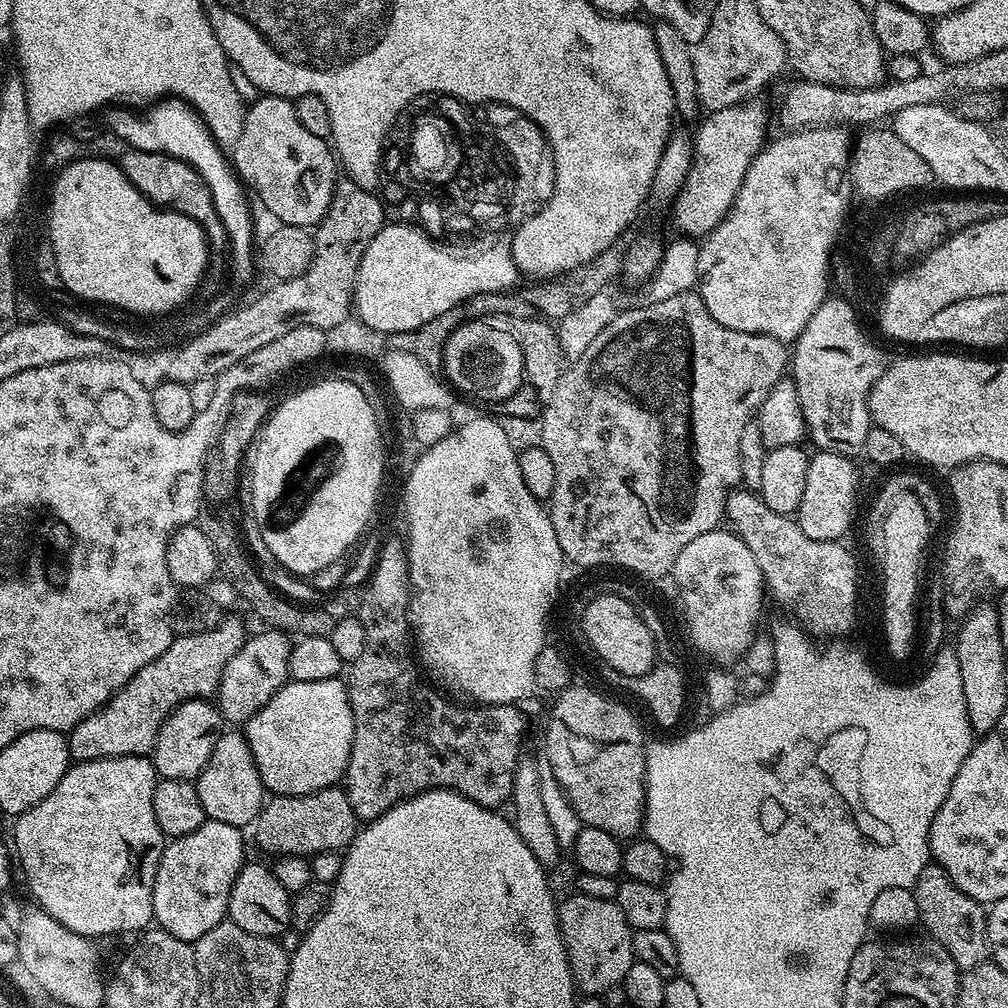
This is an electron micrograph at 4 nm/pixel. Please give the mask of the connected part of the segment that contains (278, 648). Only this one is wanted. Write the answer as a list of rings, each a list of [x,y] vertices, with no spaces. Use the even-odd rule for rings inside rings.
[[[260,630],[257,636],[249,635],[245,639],[244,645],[236,651],[234,658],[230,658],[230,662],[226,662],[226,670],[222,670],[222,678],[220,685],[216,688],[215,699],[218,701],[220,715],[225,721],[228,720],[229,725],[243,726],[254,714],[258,714],[258,710],[262,710],[262,706],[266,706],[266,702],[270,702],[270,698],[274,698],[274,694],[278,694],[278,690],[289,683],[288,663],[290,662],[290,650],[292,649],[292,640],[285,633],[273,630]]]

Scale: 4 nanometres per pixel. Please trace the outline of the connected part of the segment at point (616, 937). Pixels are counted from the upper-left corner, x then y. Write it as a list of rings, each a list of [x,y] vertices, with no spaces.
[[[571,894],[559,901],[556,922],[568,955],[572,982],[584,996],[600,996],[610,986],[623,981],[635,956],[632,950],[632,928],[613,900]]]

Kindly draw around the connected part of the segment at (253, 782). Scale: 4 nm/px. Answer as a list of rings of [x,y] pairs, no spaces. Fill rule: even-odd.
[[[240,730],[221,731],[218,742],[214,742],[214,750],[206,766],[194,783],[198,790],[198,798],[202,801],[205,817],[226,822],[238,829],[243,829],[244,824],[251,825],[266,803],[266,789],[258,774],[254,754],[243,731]]]

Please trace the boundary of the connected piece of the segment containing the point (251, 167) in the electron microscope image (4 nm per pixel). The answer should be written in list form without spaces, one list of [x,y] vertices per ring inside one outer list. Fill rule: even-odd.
[[[261,95],[247,105],[242,135],[230,150],[234,171],[249,189],[256,191],[263,211],[278,214],[282,222],[311,229],[328,212],[338,183],[338,161],[329,141],[310,134],[298,122],[295,103],[287,96]]]

